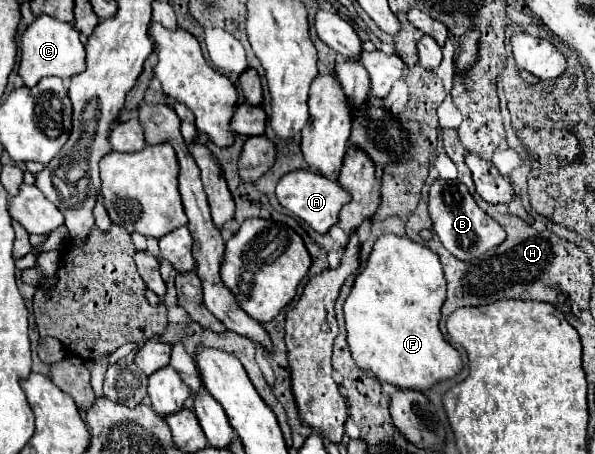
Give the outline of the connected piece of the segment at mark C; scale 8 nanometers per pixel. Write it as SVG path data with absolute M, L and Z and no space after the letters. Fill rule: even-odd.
M52 16L34 18L34 22L20 36L20 48L22 48L22 60L18 74L30 88L38 84L38 80L44 76L72 78L74 74L80 74L86 68L84 44L80 42L78 28L74 28L70 22L60 22Z

